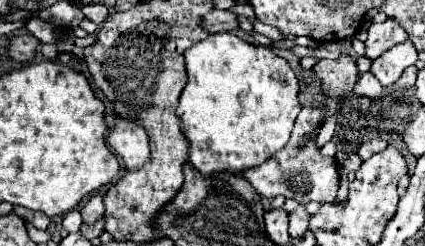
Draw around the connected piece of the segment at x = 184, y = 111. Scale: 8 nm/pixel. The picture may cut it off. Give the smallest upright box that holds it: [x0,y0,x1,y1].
[177,32,301,174]

